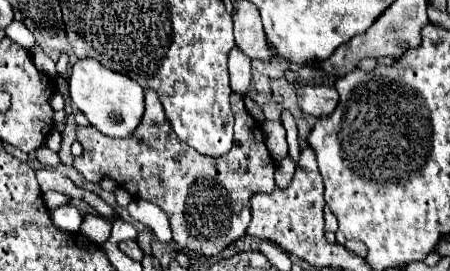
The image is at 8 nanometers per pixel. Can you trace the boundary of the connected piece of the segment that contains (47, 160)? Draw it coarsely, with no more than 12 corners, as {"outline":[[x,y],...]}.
{"outline":[[48,147],[36,149],[36,159],[44,167],[56,167],[58,155]]}

